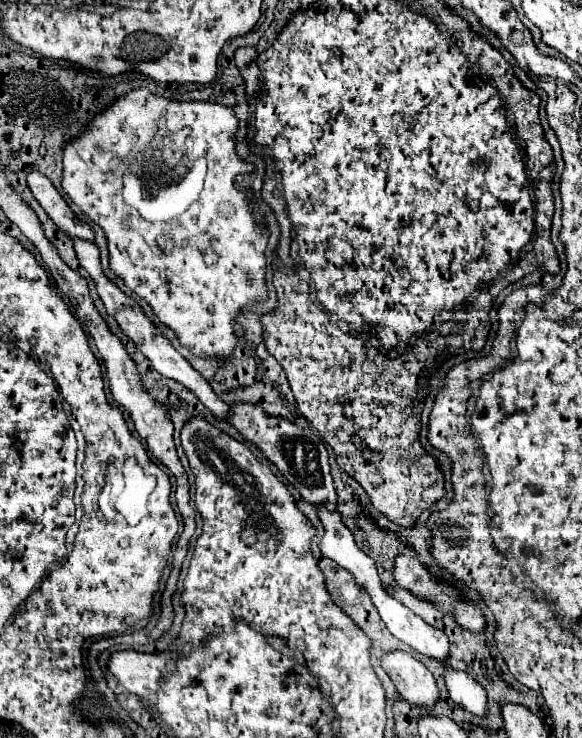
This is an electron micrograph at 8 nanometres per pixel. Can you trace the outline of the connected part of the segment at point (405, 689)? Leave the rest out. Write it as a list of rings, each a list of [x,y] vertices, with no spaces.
[[[390,652],[382,658],[382,668],[394,686],[412,706],[432,708],[440,700],[440,690],[432,672],[406,652]]]

